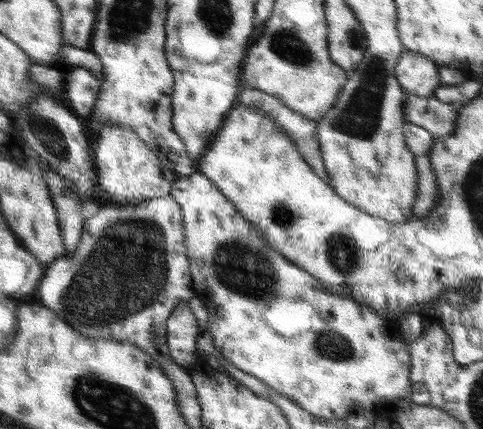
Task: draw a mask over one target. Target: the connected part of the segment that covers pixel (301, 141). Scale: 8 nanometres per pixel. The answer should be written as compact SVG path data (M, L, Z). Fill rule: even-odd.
M245 86L236 98L236 105L254 105L270 113L277 124L283 128L284 134L290 135L290 139L296 143L296 149L312 167L312 171L325 182L328 181L328 173L322 163L322 151L320 151L320 141L318 141L319 127L316 121L306 119L267 93L248 86Z

